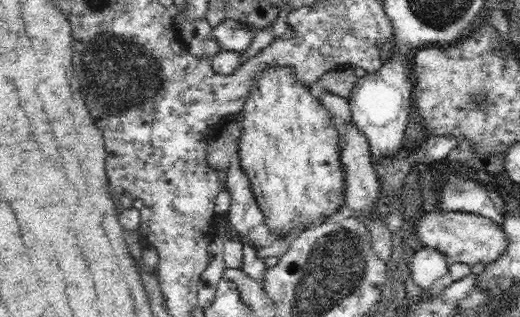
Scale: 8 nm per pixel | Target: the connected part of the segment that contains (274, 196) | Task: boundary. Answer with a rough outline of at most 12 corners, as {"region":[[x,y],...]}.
{"region":[[288,68],[243,109],[240,160],[269,234],[346,205],[343,140]]}

